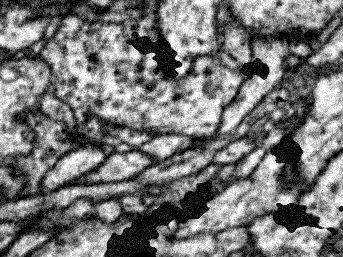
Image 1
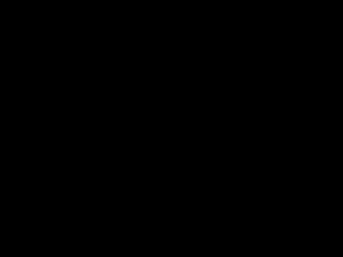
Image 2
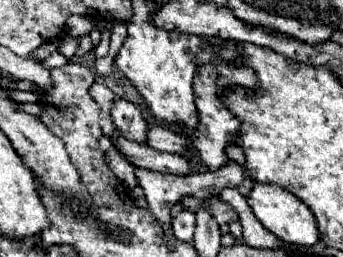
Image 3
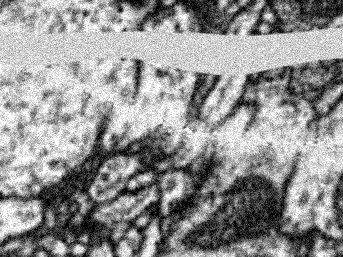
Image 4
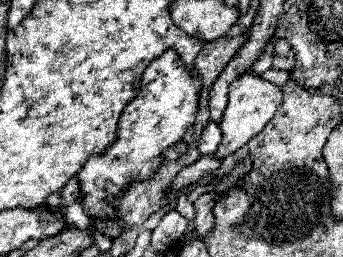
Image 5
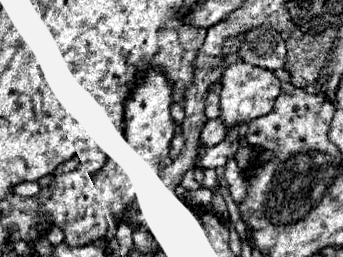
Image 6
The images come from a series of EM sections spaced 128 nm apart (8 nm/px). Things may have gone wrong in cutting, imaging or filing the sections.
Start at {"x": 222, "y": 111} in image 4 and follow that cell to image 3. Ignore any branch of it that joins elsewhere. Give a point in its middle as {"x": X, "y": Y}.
{"x": 133, "y": 127}

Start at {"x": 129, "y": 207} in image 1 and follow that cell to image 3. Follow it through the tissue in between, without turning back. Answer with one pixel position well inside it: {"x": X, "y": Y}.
{"x": 184, "y": 225}

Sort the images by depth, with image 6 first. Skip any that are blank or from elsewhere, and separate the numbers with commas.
6, 5, 4, 3, 1

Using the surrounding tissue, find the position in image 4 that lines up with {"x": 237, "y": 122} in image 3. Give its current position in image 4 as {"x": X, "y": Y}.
{"x": 78, "y": 120}

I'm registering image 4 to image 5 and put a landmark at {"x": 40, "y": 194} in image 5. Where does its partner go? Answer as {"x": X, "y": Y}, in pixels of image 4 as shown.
{"x": 13, "y": 192}

